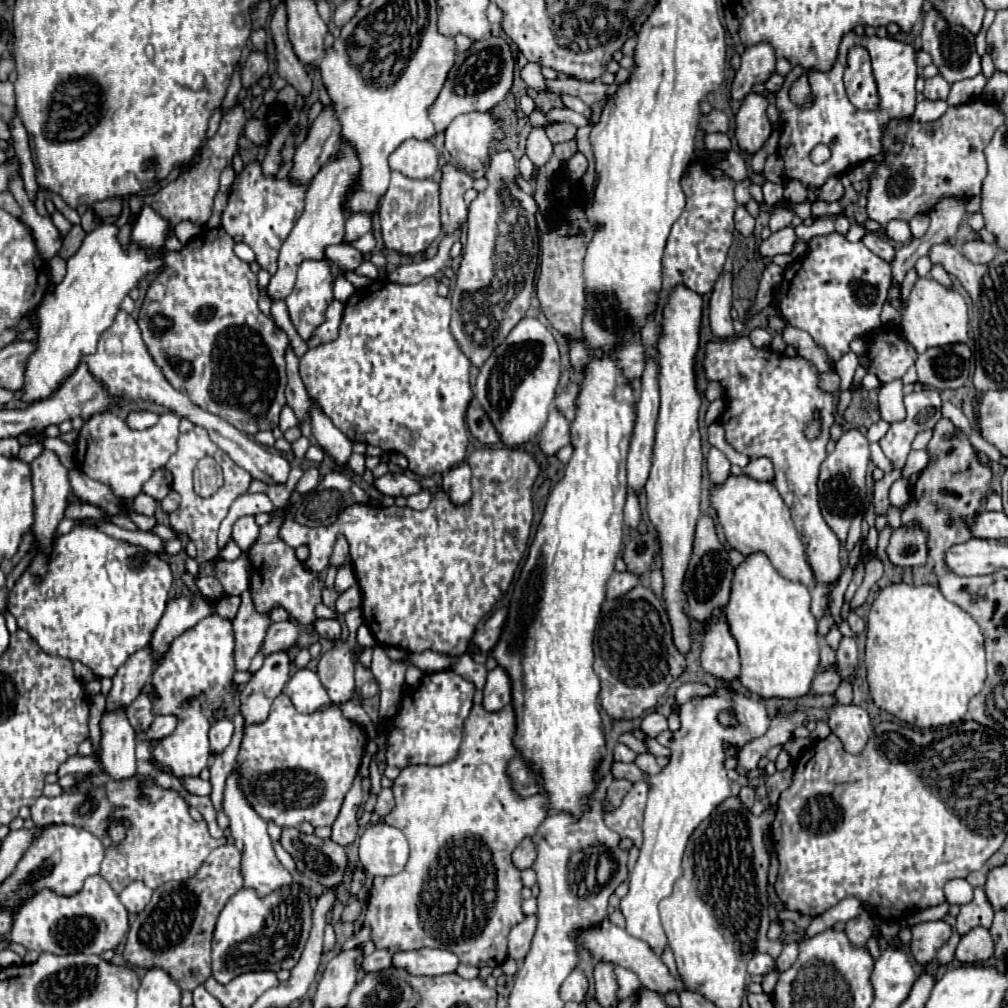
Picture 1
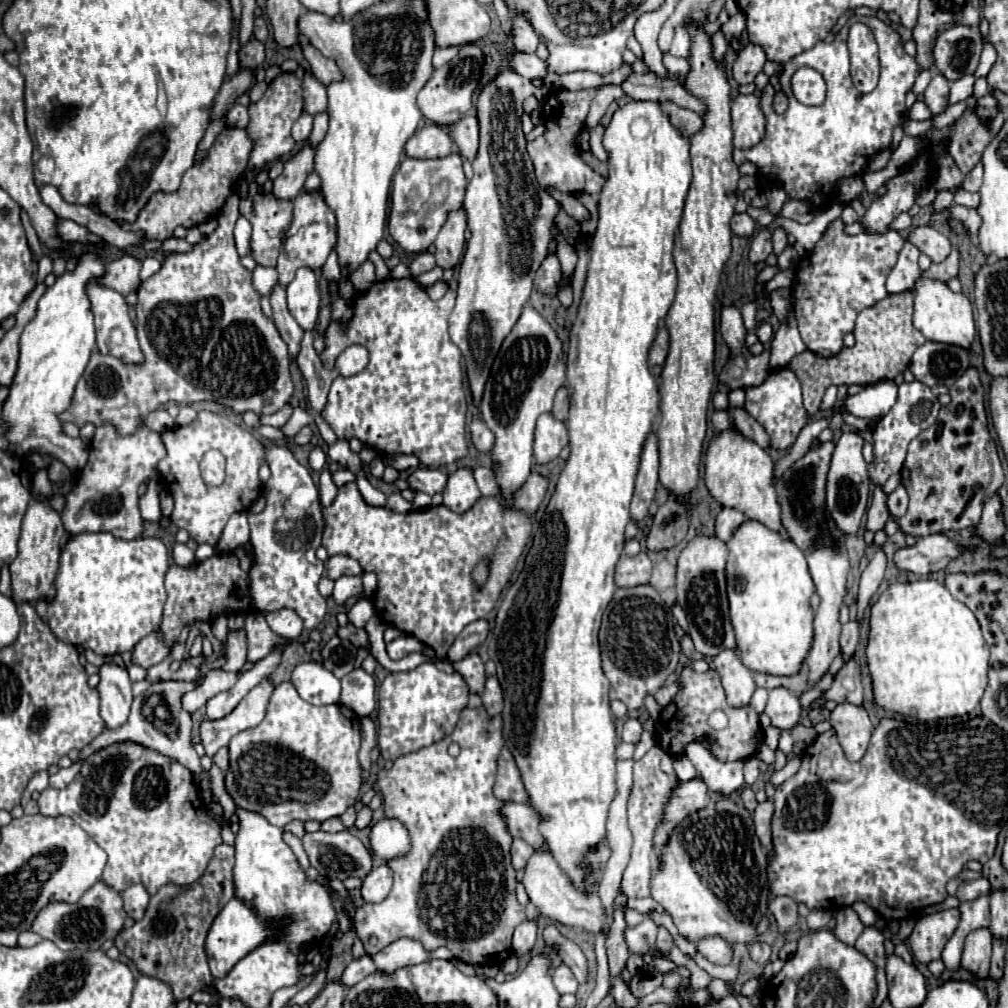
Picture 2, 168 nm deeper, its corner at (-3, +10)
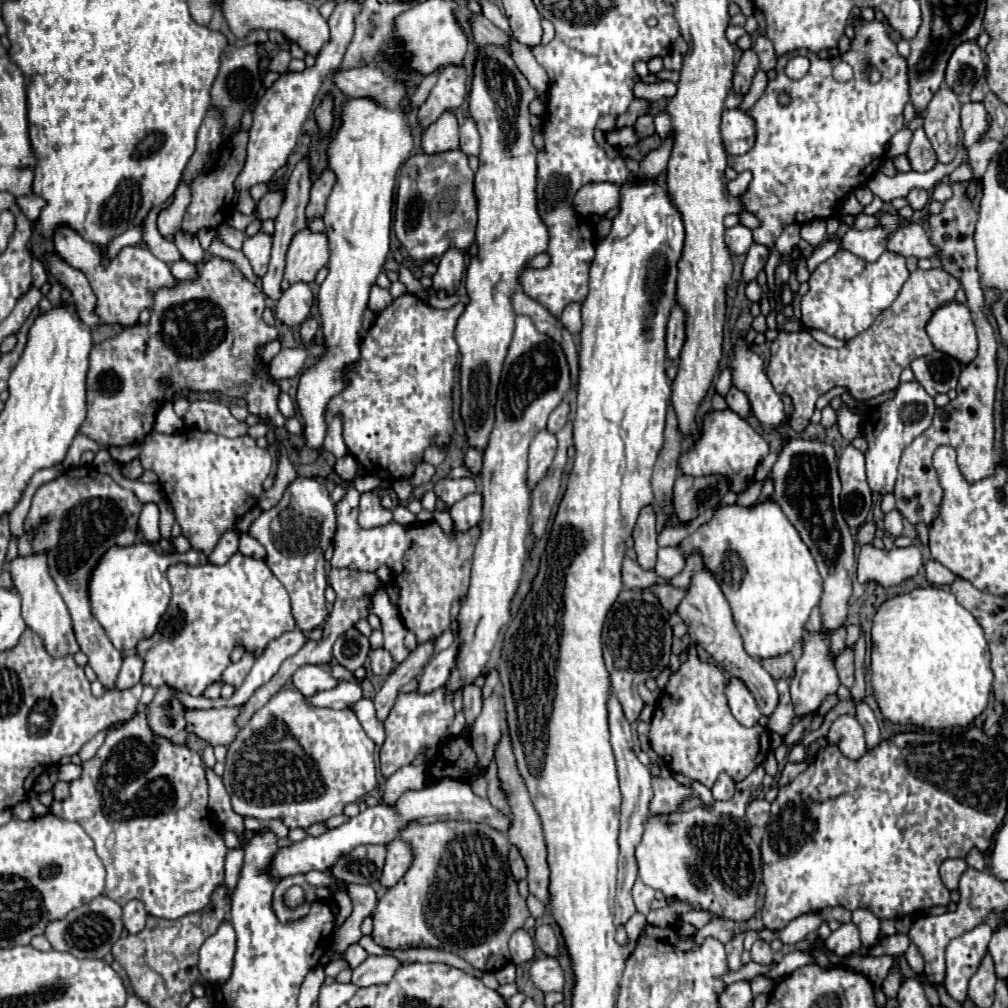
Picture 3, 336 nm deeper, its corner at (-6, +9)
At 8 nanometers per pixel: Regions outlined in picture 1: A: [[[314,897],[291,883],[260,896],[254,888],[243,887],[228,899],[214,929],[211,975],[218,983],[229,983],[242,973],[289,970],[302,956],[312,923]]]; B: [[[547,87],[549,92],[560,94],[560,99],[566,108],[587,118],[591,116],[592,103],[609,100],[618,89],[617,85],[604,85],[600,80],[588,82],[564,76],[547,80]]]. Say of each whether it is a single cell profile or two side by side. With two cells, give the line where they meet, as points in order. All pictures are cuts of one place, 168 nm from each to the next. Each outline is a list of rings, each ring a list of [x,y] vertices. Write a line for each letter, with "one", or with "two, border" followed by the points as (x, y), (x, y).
A: one
B: two, border (560, 94), (566, 93), (578, 96), (589, 106)

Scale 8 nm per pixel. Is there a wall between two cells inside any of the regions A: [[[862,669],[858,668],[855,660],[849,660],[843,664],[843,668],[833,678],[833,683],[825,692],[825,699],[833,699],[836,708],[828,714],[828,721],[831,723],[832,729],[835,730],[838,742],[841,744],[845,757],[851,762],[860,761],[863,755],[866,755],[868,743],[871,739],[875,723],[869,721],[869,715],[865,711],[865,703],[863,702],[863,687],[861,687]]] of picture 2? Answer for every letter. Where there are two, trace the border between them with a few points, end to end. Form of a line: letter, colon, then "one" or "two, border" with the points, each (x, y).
A: two, border (837, 704), (840, 702), (851, 702), (857, 705), (864, 705)

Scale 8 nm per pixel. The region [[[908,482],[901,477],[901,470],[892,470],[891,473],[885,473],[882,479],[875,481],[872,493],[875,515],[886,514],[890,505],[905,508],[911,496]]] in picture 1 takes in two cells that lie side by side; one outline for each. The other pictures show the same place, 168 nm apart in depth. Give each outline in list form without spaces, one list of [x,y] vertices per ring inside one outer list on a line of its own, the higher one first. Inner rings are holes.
[[[892,470],[891,473],[885,473],[882,479],[875,481],[873,486],[873,505],[876,509],[875,515],[886,514],[891,505],[889,500],[889,490],[894,481],[901,477],[901,470]]]
[[[900,477],[897,481],[892,483],[889,490],[889,500],[892,506],[897,508],[905,508],[907,503],[910,502],[911,492],[908,482],[908,480],[906,481],[906,479]]]

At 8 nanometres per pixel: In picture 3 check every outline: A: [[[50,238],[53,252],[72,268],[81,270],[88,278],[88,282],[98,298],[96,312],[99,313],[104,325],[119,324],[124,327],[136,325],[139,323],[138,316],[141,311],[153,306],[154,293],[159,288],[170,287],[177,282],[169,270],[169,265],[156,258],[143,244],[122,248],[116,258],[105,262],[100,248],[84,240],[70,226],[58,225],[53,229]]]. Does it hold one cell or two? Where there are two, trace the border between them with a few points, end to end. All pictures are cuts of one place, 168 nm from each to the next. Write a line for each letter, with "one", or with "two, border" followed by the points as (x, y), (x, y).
A: one

